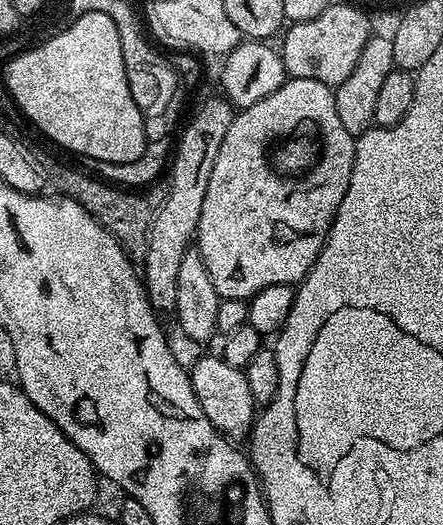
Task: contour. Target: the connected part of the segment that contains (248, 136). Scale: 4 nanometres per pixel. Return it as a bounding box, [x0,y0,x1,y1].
[196,78,355,301]

